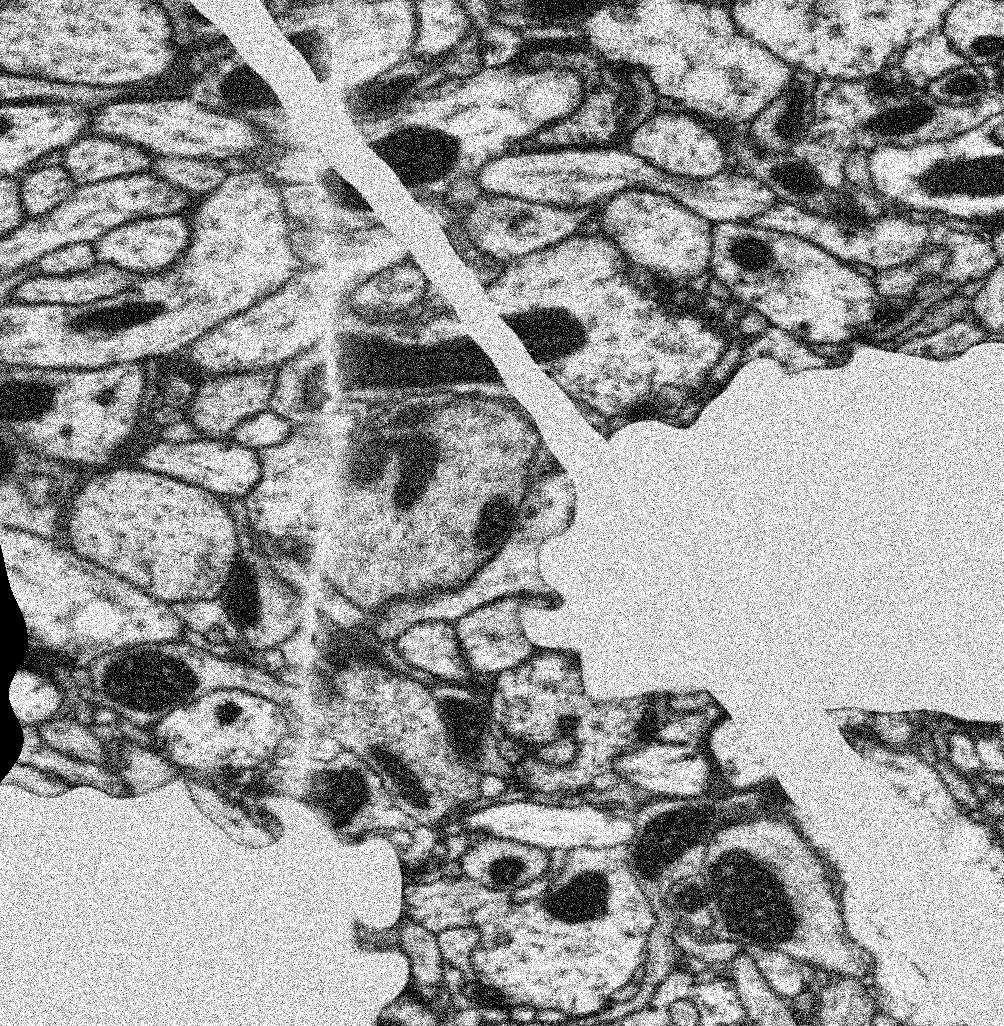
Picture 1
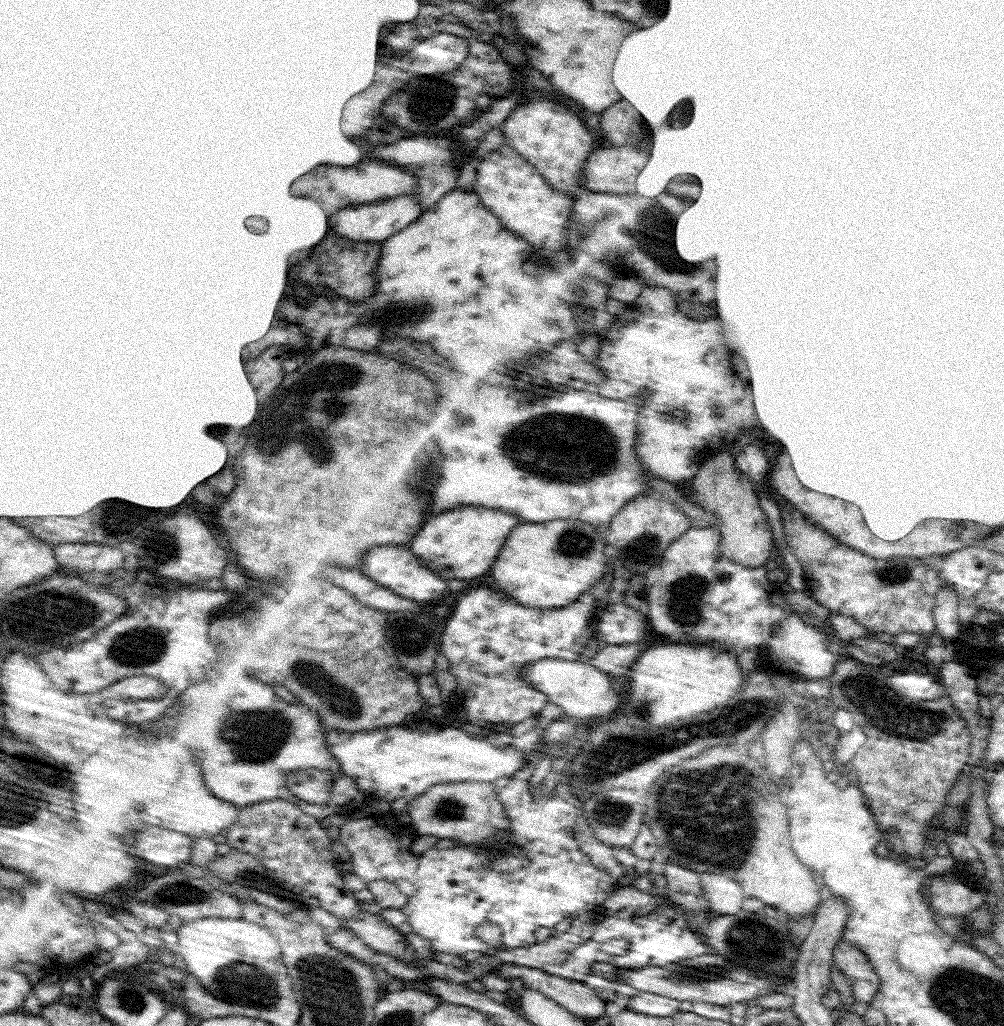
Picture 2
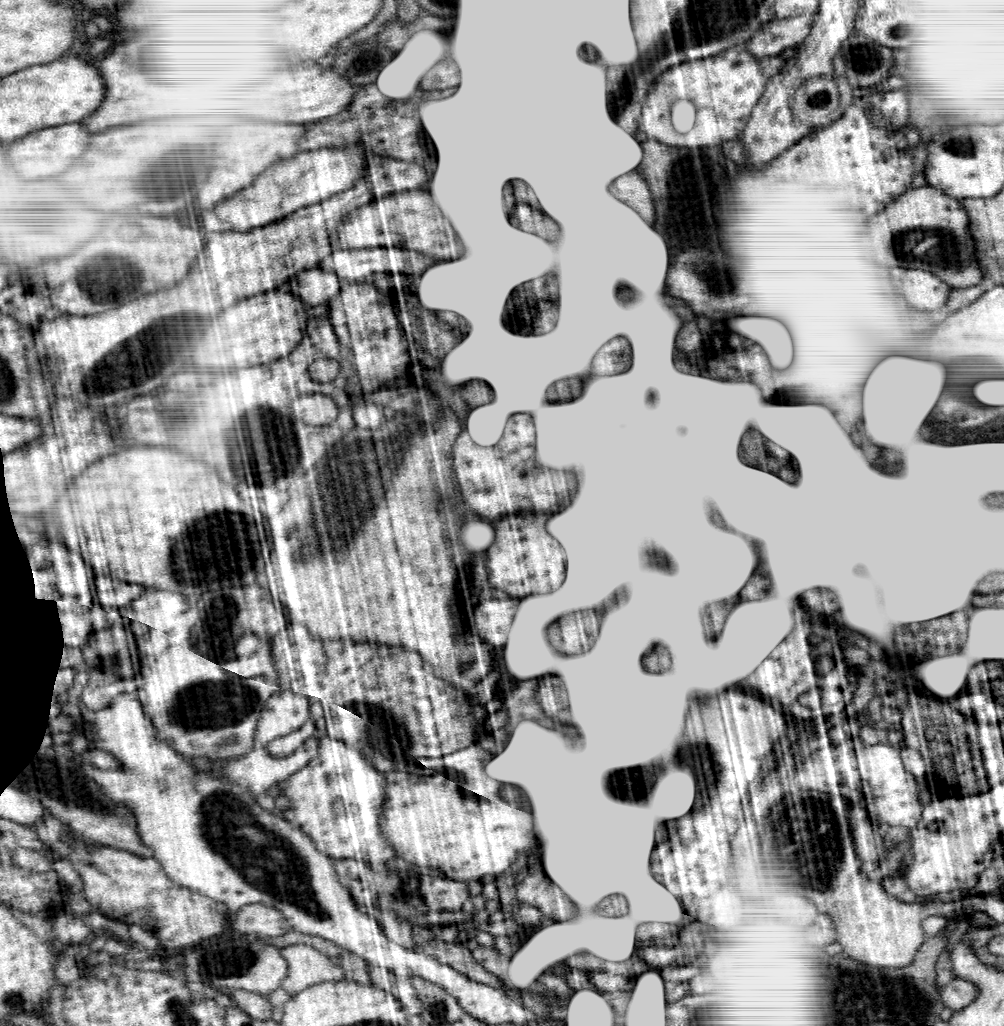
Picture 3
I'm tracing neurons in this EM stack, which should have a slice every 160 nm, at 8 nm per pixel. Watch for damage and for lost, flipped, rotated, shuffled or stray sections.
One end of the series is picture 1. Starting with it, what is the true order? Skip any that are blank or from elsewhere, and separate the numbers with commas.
1, 2, 3

